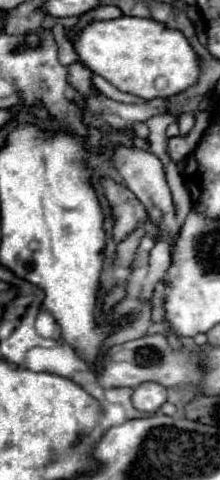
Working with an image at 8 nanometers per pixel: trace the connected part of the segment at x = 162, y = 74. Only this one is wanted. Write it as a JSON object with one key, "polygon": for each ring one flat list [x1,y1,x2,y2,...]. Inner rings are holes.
{"polygon":[[122,16,116,20,88,24,74,44,80,60,96,74,106,78,122,92,130,92,144,100,170,98,194,86,202,76,200,58,188,38,166,24,152,18]]}

